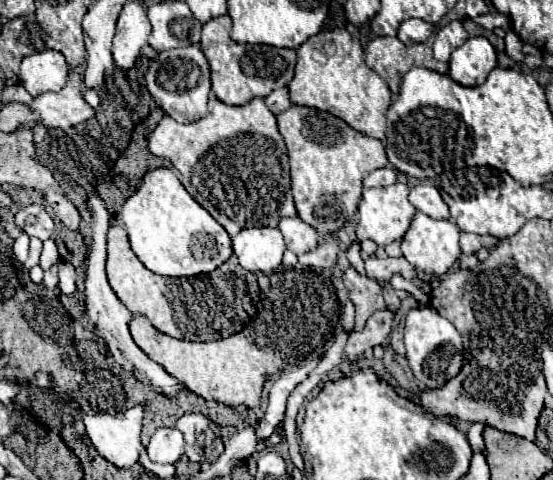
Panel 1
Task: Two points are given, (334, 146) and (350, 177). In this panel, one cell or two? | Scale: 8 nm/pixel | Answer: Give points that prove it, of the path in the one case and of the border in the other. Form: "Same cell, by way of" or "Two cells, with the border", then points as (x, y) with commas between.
Same cell, by way of (347, 160)

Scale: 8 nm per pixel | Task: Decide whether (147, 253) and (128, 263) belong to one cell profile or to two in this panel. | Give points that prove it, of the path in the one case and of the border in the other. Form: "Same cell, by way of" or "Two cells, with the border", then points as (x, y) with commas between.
Two cells, with the border (119, 223), (126, 229), (130, 246), (138, 260), (148, 270), (154, 272), (154, 274), (166, 276)

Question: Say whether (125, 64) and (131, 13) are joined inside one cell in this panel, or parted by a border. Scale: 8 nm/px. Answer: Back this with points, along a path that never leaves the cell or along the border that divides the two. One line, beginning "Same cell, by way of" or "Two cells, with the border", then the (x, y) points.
Same cell, by way of (126, 61)

